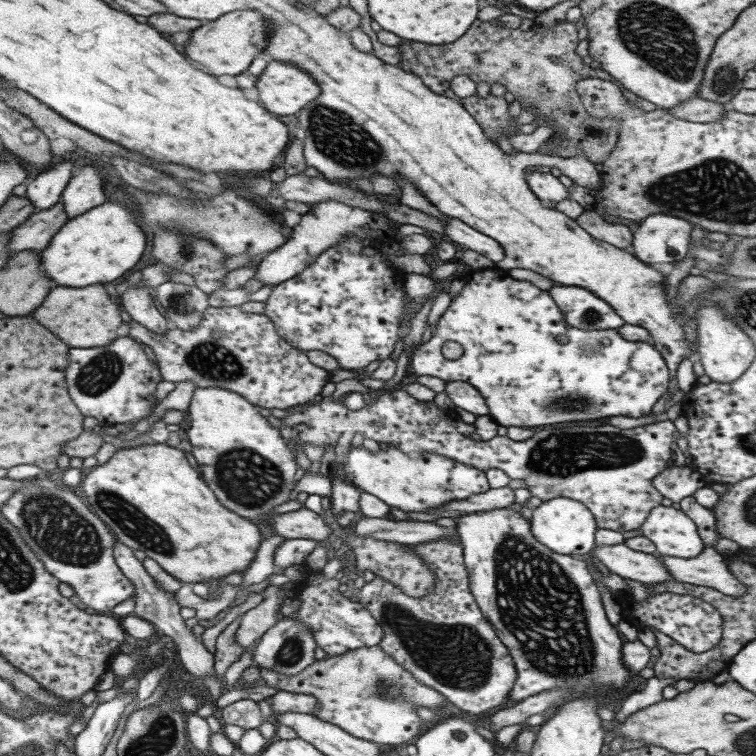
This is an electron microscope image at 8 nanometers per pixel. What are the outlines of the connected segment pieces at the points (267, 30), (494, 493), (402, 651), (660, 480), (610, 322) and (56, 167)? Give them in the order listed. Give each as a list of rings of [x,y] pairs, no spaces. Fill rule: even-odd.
[[[256,10],[234,11],[213,21],[204,22],[194,29],[185,43],[186,56],[215,77],[230,74],[238,76],[262,54],[268,45],[268,35],[272,34],[272,22],[262,17]]]
[[[508,486],[486,490],[482,494],[474,494],[466,500],[452,500],[442,508],[432,508],[428,513],[440,514],[444,510],[460,510],[474,513],[484,510],[496,510],[496,508],[507,508],[514,504],[514,490]]]
[[[450,540],[412,545],[409,548],[416,555],[420,555],[426,561],[426,565],[430,565],[430,569],[434,571],[434,590],[430,590],[430,594],[422,598],[412,598],[406,596],[396,584],[386,582],[380,576],[365,582],[360,589],[359,604],[370,611],[384,631],[384,638],[378,645],[382,647],[382,651],[394,657],[404,670],[410,672],[417,682],[443,694],[448,701],[464,712],[482,715],[496,706],[502,706],[508,700],[518,674],[507,646],[498,638],[494,627],[484,618],[478,602],[471,593],[463,547]]]
[[[672,465],[653,478],[653,485],[663,498],[680,502],[693,495],[698,488],[706,486],[706,482],[693,467]]]
[[[556,284],[549,290],[550,296],[566,318],[566,322],[580,330],[618,329],[625,324],[616,311],[586,288]]]
[[[64,160],[52,164],[27,182],[25,198],[34,204],[36,211],[52,208],[61,200],[63,190],[72,178],[72,167],[70,160]]]

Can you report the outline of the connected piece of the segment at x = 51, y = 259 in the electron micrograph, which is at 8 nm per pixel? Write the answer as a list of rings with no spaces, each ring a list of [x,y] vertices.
[[[106,200],[88,212],[68,219],[66,224],[60,227],[58,233],[52,237],[50,244],[40,252],[40,266],[42,266],[42,272],[56,286],[84,288],[90,284],[102,284],[120,278],[124,272],[128,272],[130,268],[134,268],[140,262],[145,247],[146,236],[143,228],[140,227],[136,211],[128,206]]]

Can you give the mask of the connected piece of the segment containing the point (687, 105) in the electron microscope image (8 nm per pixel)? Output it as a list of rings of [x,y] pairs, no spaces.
[[[694,97],[668,109],[668,112],[674,118],[703,123],[716,121],[720,117],[724,117],[728,108],[731,109],[730,104],[720,104],[720,102],[711,102],[710,100],[704,100],[704,98]]]

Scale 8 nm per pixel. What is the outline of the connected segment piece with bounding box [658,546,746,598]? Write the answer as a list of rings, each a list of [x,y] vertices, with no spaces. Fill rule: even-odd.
[[[706,546],[696,558],[674,558],[658,554],[658,559],[668,567],[675,582],[708,586],[734,598],[746,594],[746,585],[734,577],[726,558],[712,546]]]

